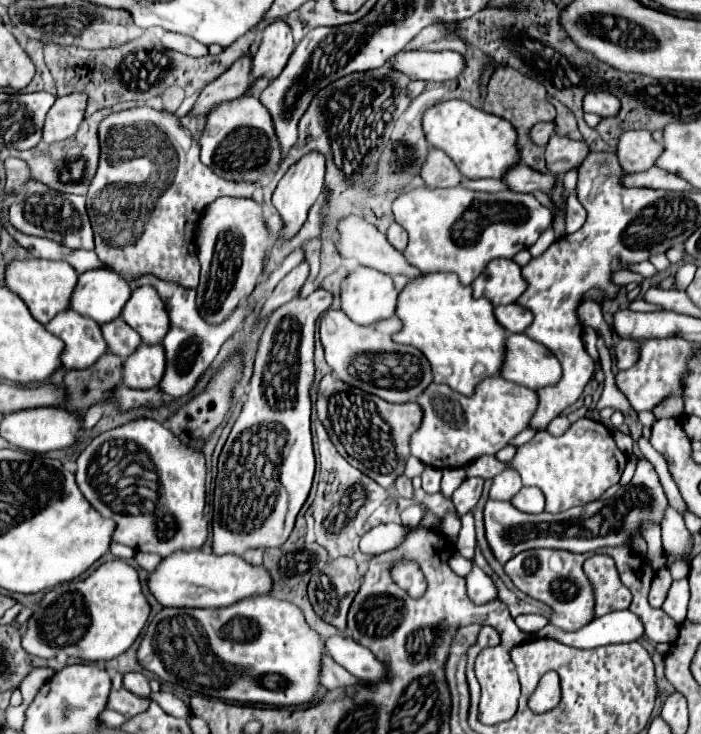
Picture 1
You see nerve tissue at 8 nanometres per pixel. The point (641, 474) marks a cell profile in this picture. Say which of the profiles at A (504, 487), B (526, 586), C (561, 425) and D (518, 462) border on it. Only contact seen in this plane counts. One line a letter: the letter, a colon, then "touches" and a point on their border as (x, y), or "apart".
A: touches (500, 500)
B: touches (543, 548)
C: apart
D: touches (571, 507)

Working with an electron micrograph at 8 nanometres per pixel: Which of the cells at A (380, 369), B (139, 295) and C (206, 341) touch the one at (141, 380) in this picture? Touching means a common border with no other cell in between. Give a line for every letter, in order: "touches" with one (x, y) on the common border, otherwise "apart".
A: apart
B: touches (151, 344)
C: touches (165, 365)

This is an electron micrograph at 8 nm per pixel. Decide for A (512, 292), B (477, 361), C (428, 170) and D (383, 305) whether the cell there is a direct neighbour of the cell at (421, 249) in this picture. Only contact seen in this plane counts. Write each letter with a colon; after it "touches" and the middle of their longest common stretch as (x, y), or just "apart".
A: touches (489, 263)
B: touches (449, 272)
C: touches (441, 188)
D: apart

